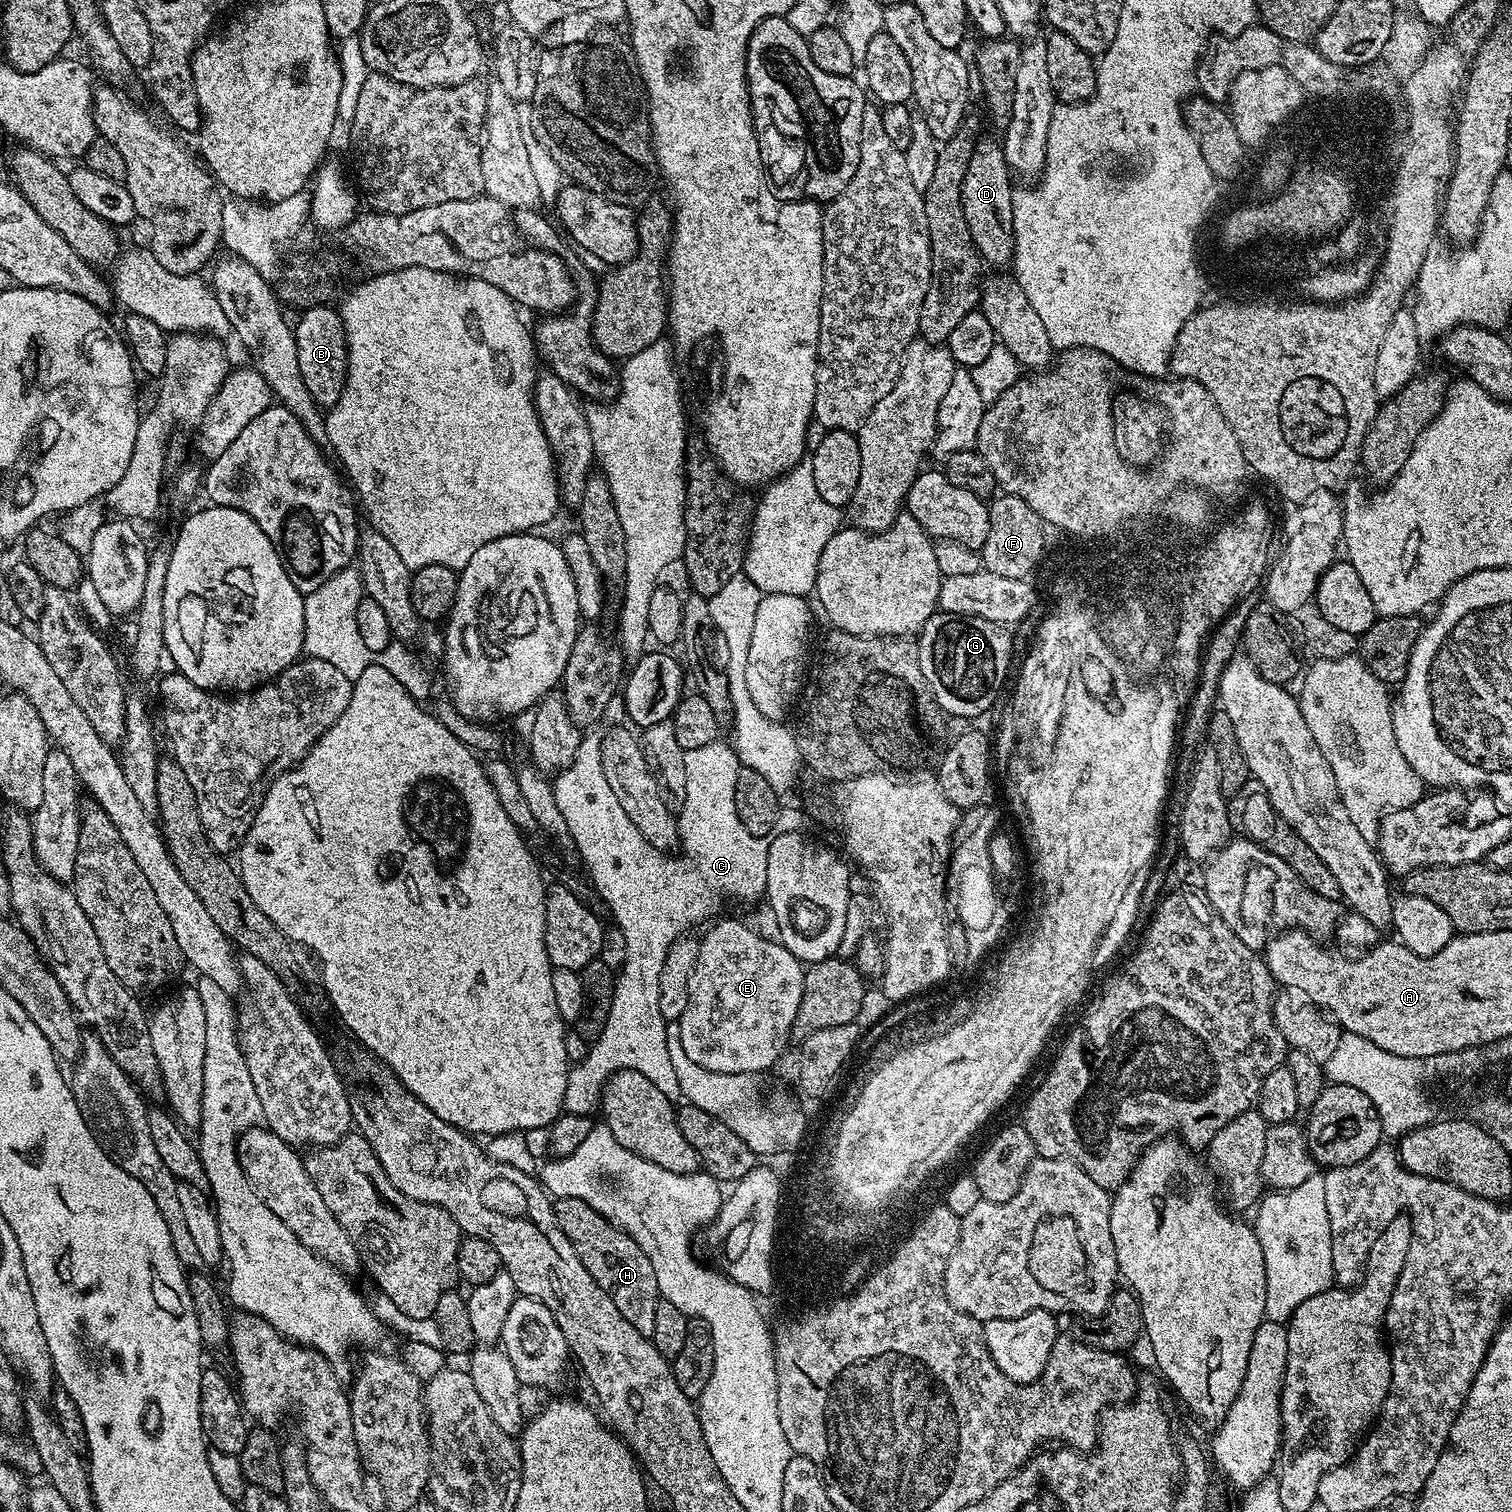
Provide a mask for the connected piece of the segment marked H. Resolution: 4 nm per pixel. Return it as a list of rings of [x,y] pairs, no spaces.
[[[559,1197],[554,1204],[556,1221],[570,1238],[578,1258],[582,1258],[582,1266],[590,1270],[594,1282],[610,1294],[614,1306],[622,1310],[622,1318],[634,1326],[646,1337],[651,1337],[654,1330],[654,1312],[657,1301],[661,1299],[660,1291],[654,1278],[654,1266],[650,1266],[650,1258],[638,1246],[634,1238],[625,1234],[624,1229],[616,1227],[602,1214],[598,1214],[586,1202],[578,1198]]]

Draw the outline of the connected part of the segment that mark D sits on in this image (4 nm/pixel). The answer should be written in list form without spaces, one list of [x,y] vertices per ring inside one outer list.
[[[999,139],[976,140],[974,150],[970,154],[970,164],[966,166],[966,178],[962,178],[962,210],[966,214],[966,226],[970,230],[972,245],[985,265],[993,264],[1000,268],[1011,265],[1014,254],[1014,226],[1012,225],[1012,193],[1014,191],[1013,177],[1006,158],[1004,145]]]

